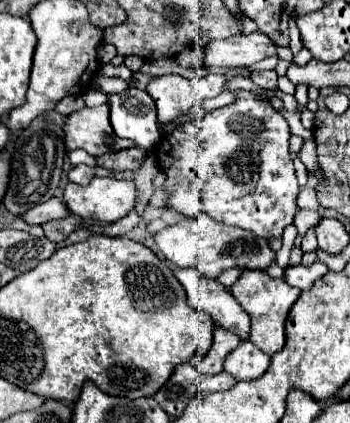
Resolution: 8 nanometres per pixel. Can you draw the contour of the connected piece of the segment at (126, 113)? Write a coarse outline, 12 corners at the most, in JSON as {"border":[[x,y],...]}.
{"border":[[147,91],[111,93],[111,125],[117,137],[145,151],[161,133]]}

